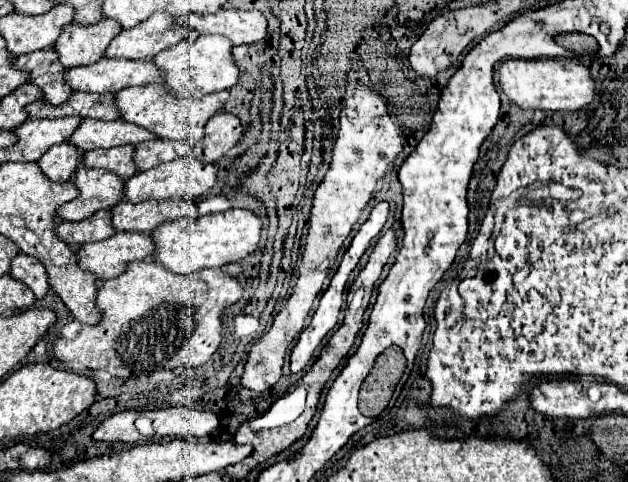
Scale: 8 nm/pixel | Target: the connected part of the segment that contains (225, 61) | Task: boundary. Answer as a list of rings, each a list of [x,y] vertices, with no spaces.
[[[210,34],[200,36],[196,40],[182,40],[174,48],[160,52],[154,58],[154,64],[164,70],[164,82],[168,84],[174,96],[188,96],[188,98],[202,98],[212,92],[230,90],[240,76],[240,70],[232,58],[232,42],[226,36]]]

